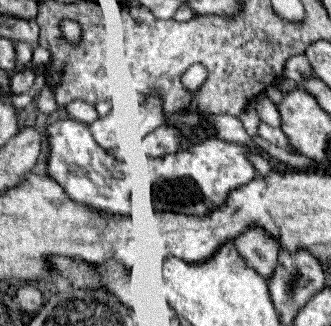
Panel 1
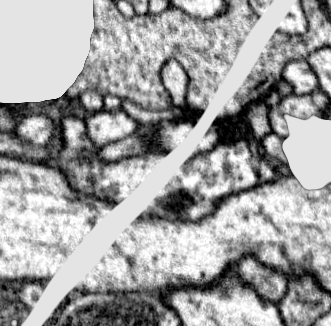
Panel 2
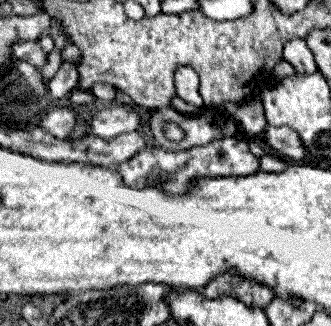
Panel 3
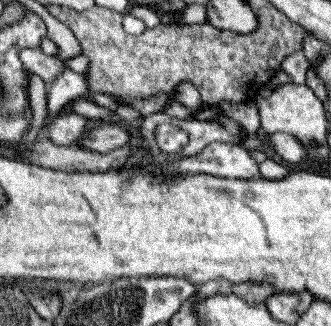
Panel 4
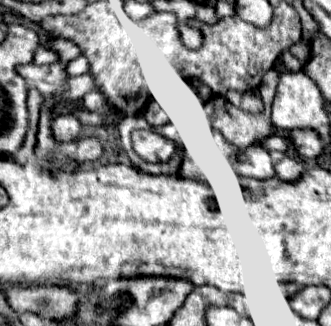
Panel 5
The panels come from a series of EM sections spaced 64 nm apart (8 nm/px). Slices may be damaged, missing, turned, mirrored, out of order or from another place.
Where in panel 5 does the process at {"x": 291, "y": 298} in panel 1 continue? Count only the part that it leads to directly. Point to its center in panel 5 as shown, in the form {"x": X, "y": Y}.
{"x": 312, "y": 301}

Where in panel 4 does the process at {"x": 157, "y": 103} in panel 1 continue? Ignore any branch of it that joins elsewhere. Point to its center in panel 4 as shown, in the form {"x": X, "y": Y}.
{"x": 106, "y": 139}

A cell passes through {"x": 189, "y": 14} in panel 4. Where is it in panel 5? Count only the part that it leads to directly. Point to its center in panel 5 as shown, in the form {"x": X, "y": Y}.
{"x": 224, "y": 9}

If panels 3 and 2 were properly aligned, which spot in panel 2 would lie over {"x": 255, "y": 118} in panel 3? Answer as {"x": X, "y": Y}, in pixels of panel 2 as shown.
{"x": 258, "y": 126}

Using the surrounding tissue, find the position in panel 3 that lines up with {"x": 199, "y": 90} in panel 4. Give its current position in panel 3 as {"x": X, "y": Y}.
{"x": 199, "y": 84}

